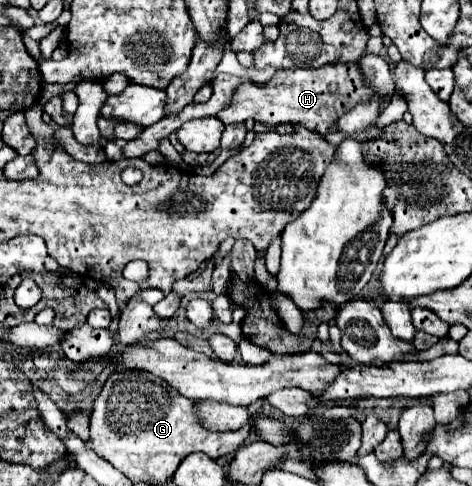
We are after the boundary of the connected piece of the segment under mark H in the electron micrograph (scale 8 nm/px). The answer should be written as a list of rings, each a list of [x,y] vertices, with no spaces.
[[[336,63],[320,69],[296,69],[296,71],[278,71],[268,83],[256,85],[256,83],[244,83],[236,89],[232,105],[218,113],[218,119],[224,125],[236,125],[246,123],[252,119],[254,123],[266,125],[266,127],[278,127],[278,125],[302,125],[310,131],[316,131],[318,135],[328,135],[330,129],[336,131],[334,123],[336,119],[354,107],[358,101],[366,101],[372,95],[366,81],[362,81],[362,75],[358,73],[356,65],[348,63]]]

